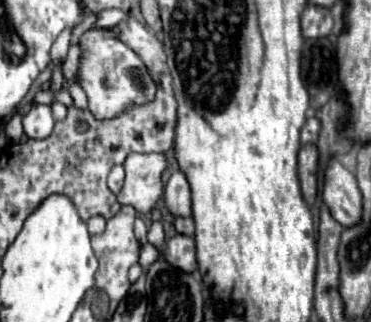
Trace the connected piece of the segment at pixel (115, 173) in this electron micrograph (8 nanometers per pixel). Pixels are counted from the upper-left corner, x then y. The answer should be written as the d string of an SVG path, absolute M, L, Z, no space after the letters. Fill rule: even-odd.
M115 165L109 173L109 179L107 179L107 185L113 193L119 193L121 187L123 187L123 179L125 179L125 171L123 171L123 165Z

